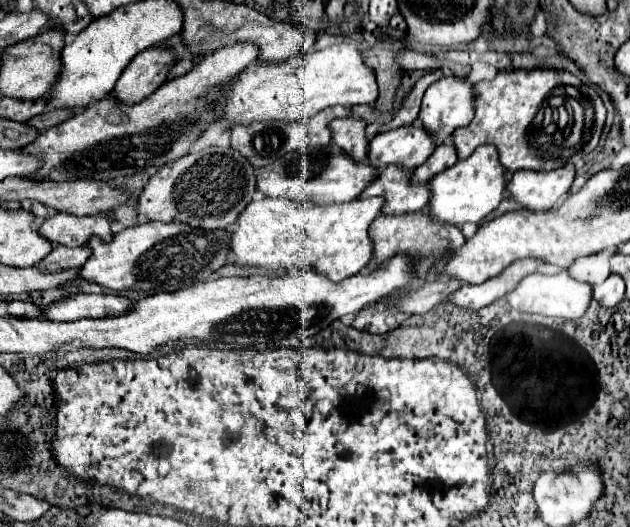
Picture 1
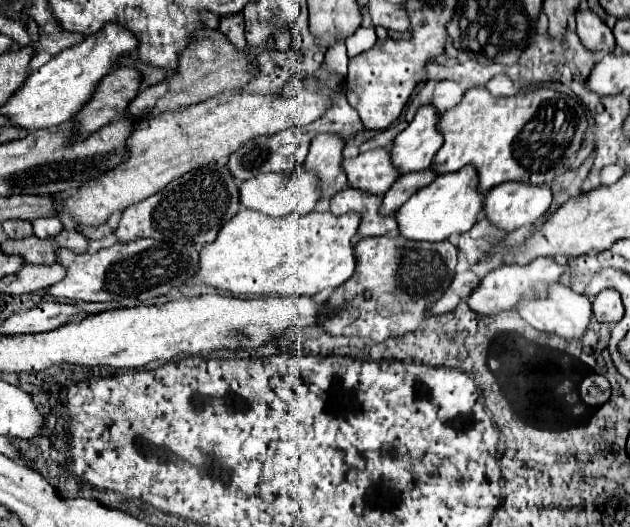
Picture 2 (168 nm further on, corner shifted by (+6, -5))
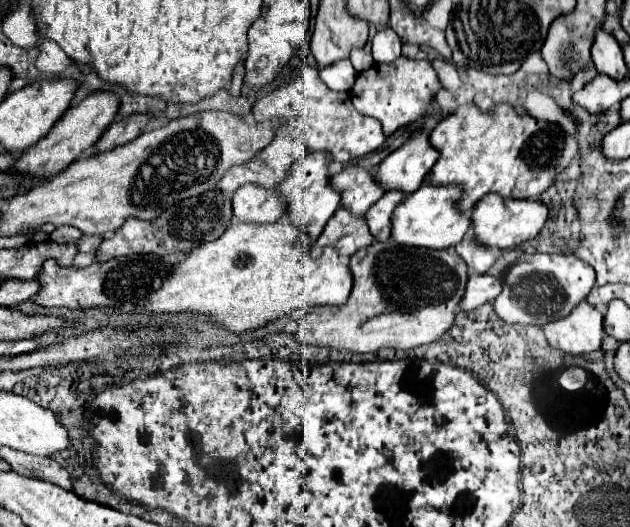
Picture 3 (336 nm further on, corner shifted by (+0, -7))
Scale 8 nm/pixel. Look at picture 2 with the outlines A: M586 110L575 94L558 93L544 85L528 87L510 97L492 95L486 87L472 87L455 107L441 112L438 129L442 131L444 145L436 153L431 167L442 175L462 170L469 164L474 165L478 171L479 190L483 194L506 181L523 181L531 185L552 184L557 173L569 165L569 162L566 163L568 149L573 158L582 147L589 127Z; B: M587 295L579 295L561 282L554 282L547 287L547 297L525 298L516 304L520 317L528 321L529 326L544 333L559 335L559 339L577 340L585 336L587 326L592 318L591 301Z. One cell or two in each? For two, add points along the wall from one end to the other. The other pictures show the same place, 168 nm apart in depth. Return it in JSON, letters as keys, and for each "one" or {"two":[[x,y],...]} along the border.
{"A":"one","B":"one"}

